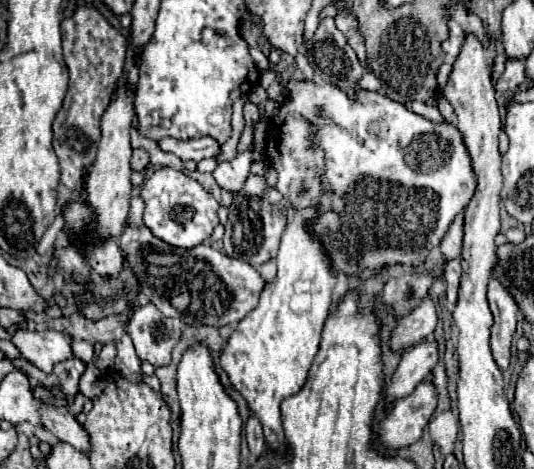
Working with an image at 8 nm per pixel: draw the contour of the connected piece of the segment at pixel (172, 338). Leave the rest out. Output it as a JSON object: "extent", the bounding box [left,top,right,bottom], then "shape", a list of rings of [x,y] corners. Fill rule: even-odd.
{"extent":[126,304,184,366],"shape":[[[154,304],[140,306],[132,312],[126,332],[130,334],[140,360],[152,366],[170,364],[172,350],[180,340],[184,322],[164,316]]]}

